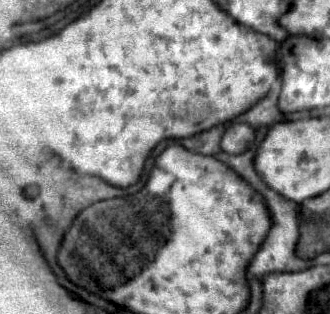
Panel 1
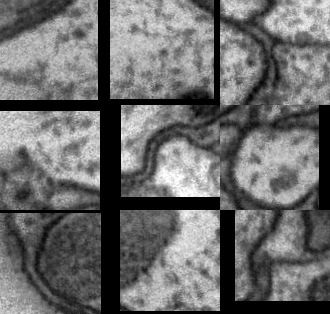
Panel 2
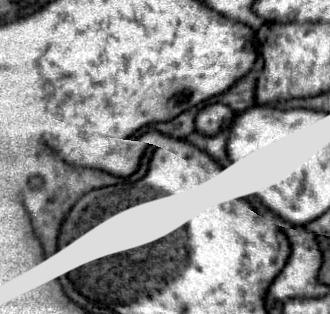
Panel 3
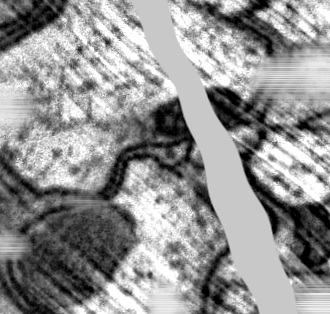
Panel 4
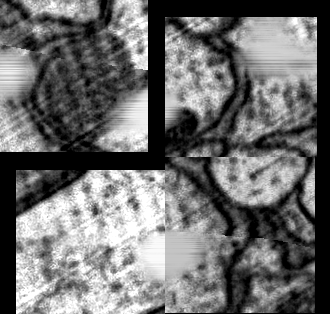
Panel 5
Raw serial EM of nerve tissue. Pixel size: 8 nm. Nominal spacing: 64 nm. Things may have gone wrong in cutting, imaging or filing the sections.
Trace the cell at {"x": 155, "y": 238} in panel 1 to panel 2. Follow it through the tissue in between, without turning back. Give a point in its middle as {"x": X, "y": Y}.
{"x": 177, "y": 252}

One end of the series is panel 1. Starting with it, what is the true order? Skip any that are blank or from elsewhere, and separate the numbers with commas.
1, 3, 2, 5, 4

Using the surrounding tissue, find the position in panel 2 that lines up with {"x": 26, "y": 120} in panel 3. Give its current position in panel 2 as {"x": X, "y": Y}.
{"x": 14, "y": 135}

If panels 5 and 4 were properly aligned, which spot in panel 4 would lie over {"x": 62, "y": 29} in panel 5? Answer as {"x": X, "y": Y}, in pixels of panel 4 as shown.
{"x": 71, "y": 199}

